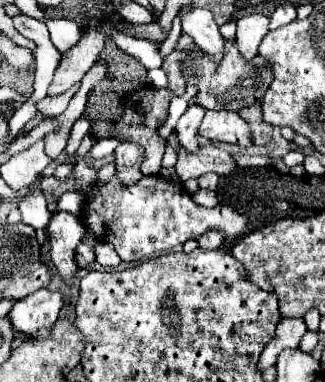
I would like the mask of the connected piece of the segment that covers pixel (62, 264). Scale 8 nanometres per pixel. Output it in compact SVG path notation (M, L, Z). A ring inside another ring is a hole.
M68 212L52 214L46 230L50 236L52 262L58 268L58 272L62 274L62 278L66 282L70 282L74 278L74 274L78 272L78 266L74 260L74 250L80 244L86 230L84 230L84 226L80 226L78 216L68 214Z

